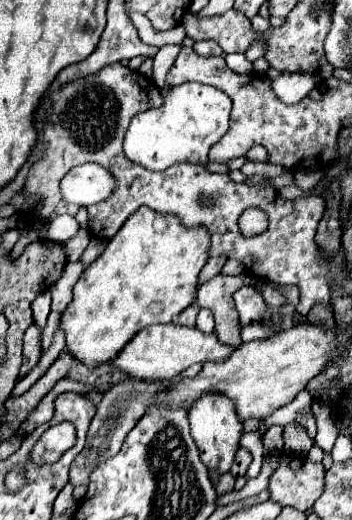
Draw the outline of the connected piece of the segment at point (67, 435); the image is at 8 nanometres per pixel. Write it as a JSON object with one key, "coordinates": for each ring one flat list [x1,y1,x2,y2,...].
{"coordinates":[[61,422,51,430,47,430,37,440,37,444,31,448,29,458,37,466,51,464,51,462,57,462,63,456,63,452,67,452,73,446,75,446,75,428,69,422]]}

